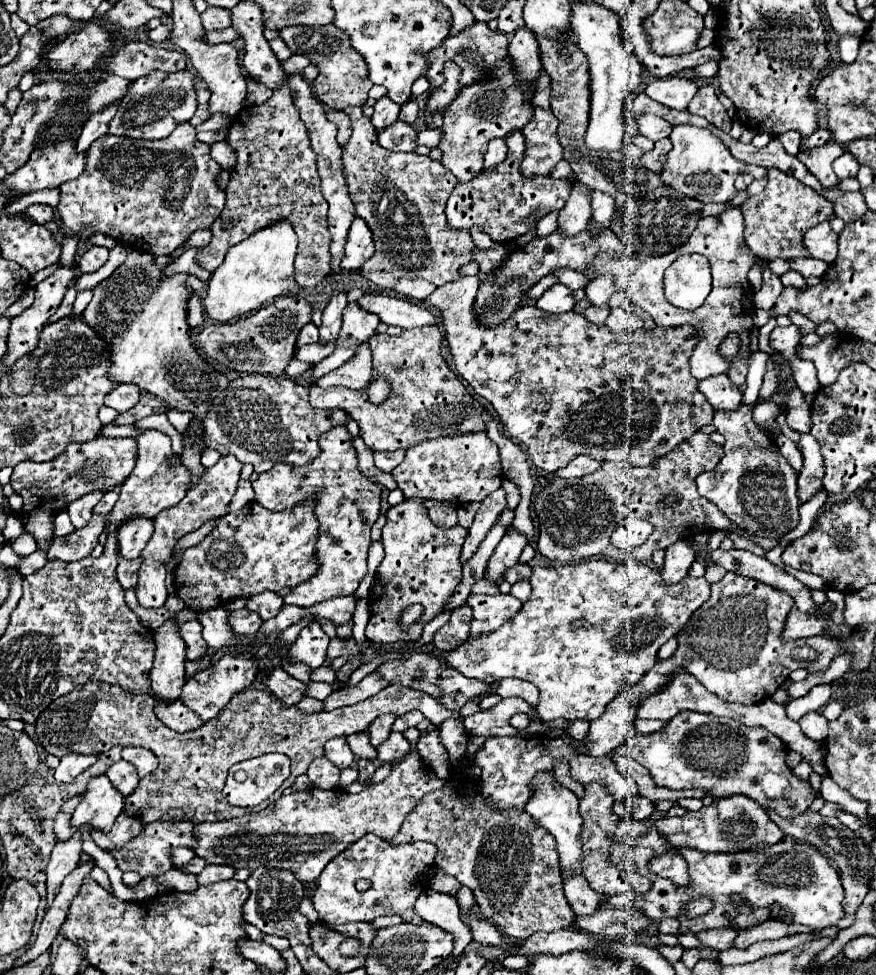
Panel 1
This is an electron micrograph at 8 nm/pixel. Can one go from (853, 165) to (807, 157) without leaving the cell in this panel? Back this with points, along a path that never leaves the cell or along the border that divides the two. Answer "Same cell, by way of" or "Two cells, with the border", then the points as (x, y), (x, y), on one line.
Two cells, with the border (840, 181), (832, 165), (845, 150)

